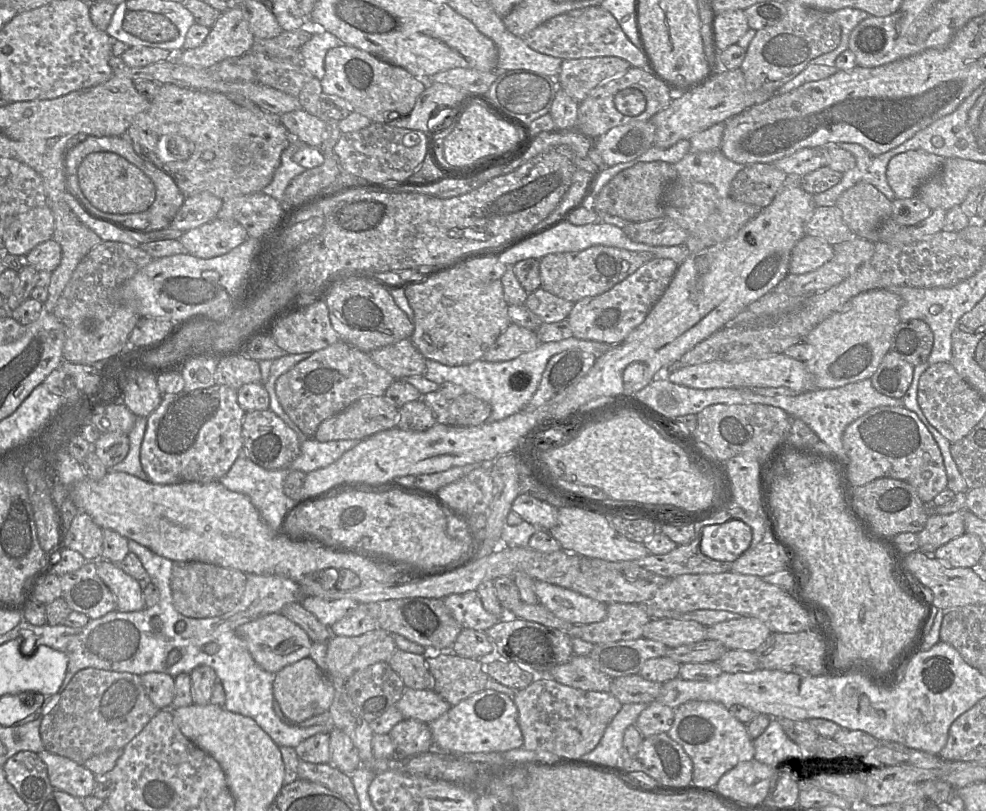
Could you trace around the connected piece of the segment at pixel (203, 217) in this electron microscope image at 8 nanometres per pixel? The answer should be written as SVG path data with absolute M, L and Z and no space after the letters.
M209 192L186 196L170 227L183 232L197 228L215 219L222 205L223 200Z

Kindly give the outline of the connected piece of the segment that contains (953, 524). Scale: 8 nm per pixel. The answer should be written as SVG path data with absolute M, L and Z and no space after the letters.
M964 510L951 514L931 513L924 529L919 532L919 550L934 553L940 546L964 534Z

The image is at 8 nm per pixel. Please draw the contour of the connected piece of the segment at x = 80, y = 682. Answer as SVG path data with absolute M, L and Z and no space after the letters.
M92 667L84 668L72 677L61 692L57 703L43 716L40 735L46 750L83 765L86 760L95 755L112 750L123 750L159 711L160 709L147 695L139 675Z

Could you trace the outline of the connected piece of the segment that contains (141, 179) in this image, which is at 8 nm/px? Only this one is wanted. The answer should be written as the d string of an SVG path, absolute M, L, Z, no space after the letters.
M93 152L87 155L78 169L80 188L97 209L115 214L147 211L156 198L154 182L138 167L113 152Z

